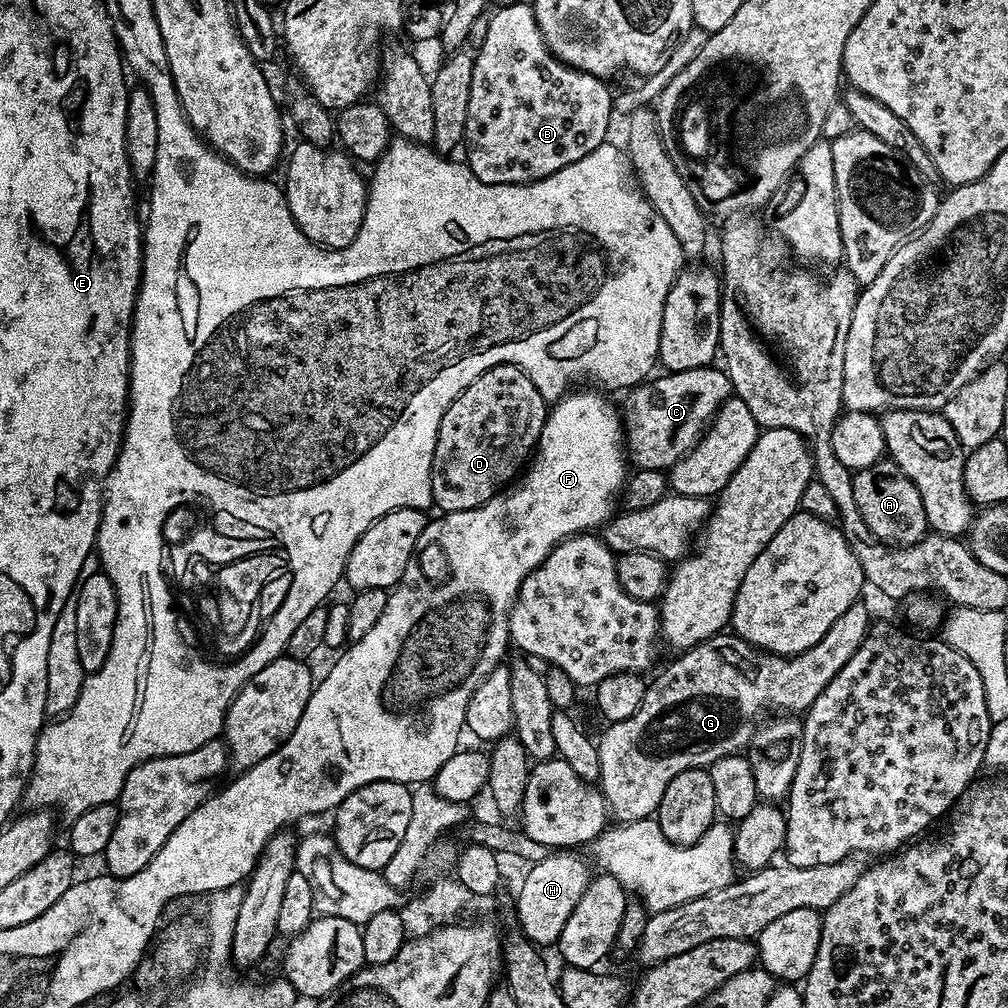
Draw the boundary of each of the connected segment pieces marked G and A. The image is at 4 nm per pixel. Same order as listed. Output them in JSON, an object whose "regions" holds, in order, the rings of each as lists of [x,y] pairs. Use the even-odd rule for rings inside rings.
{"regions":[[[[857,602],[850,606],[850,610],[846,610],[846,614],[841,614],[838,617],[838,622],[834,622],[834,626],[830,626],[830,630],[826,630],[826,634],[822,634],[822,638],[818,642],[814,642],[814,646],[810,646],[810,650],[800,652],[796,656],[776,656],[772,652],[766,652],[748,644],[735,634],[712,636],[709,640],[703,640],[700,644],[681,651],[677,655],[680,657],[656,681],[653,682],[652,680],[647,685],[645,697],[642,698],[642,704],[638,706],[638,710],[635,710],[634,714],[630,715],[630,718],[626,718],[625,721],[609,723],[605,727],[604,737],[598,740],[598,771],[600,770],[598,787],[604,793],[604,800],[608,803],[611,819],[620,824],[629,824],[635,820],[647,820],[655,813],[657,806],[662,802],[662,794],[666,794],[666,786],[670,786],[670,782],[674,782],[674,778],[678,778],[678,774],[695,768],[709,769],[714,762],[718,762],[718,758],[743,753],[752,743],[753,736],[757,735],[756,716],[762,715],[767,708],[781,708],[781,713],[784,714],[803,714],[807,712],[809,706],[814,702],[814,698],[818,698],[818,694],[822,694],[822,690],[826,690],[826,686],[830,686],[834,674],[838,674],[838,670],[842,670],[842,666],[846,666],[846,662],[850,662],[850,658],[854,658],[854,650],[858,650],[858,646],[862,646],[862,642],[868,637],[869,627],[868,608],[864,605],[864,602]]],[[[891,458],[878,461],[874,466],[861,468],[853,475],[853,496],[873,534],[884,544],[899,546],[913,544],[929,535],[930,529],[926,510],[922,506],[922,494],[918,494],[918,486],[910,482]]]]}

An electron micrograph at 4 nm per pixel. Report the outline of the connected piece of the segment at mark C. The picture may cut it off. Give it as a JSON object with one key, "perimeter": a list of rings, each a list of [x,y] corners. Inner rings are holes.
{"perimeter":[[[716,367],[668,372],[660,374],[664,376],[658,377],[657,375],[651,382],[637,384],[636,387],[627,389],[625,396],[628,397],[624,400],[624,408],[622,404],[622,427],[627,459],[637,469],[645,468],[659,472],[671,470],[704,437],[704,433],[708,431],[712,421],[716,418],[716,411],[733,395],[731,378],[727,371],[723,367]]]}

